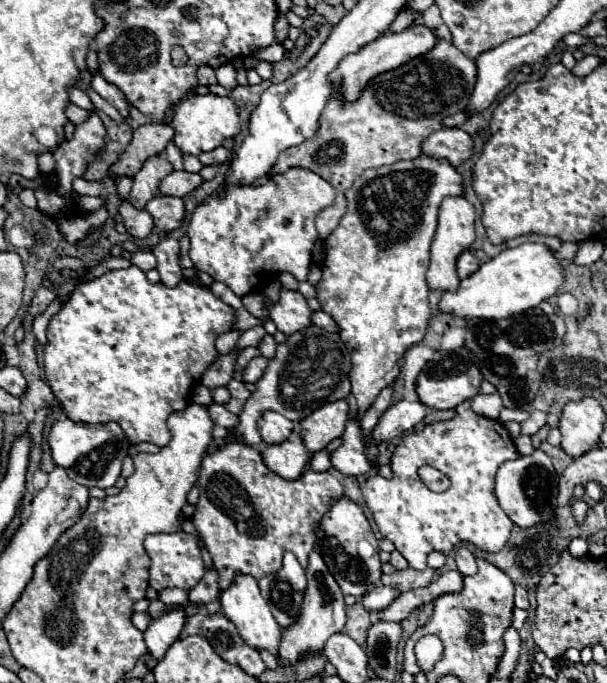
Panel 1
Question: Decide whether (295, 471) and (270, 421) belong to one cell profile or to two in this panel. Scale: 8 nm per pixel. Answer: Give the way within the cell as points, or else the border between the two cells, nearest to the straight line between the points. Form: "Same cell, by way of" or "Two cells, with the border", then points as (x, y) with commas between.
Two cells, with the border (261, 443), (269, 445), (283, 443), (283, 441), (286, 441), (291, 436), (293, 429), (297, 425)

